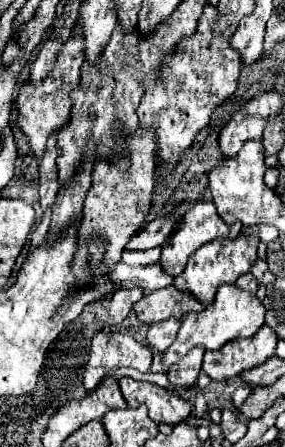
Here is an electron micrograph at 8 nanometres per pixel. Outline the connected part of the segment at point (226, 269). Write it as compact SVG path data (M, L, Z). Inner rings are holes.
M240 235L236 239L216 239L198 251L194 251L186 263L186 269L174 277L174 287L178 289L188 289L200 303L206 307L212 305L216 289L224 283L236 283L236 279L252 269L252 265L258 261L256 249L258 249L260 239L256 235Z

